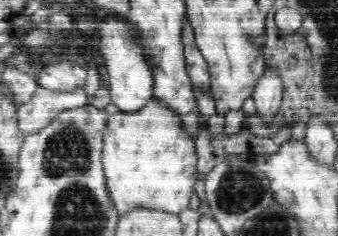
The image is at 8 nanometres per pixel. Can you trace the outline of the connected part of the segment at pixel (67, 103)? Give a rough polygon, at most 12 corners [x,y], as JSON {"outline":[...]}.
{"outline":[[39,87],[20,105],[18,130],[28,135],[62,111],[85,107],[83,87],[65,92]]}

